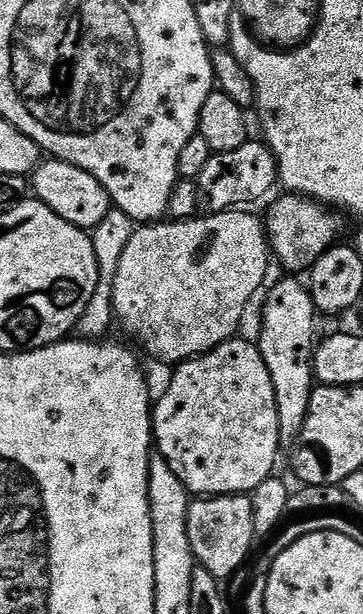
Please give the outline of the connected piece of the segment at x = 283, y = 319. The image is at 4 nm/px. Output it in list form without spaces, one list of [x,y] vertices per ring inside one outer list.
[[[284,277],[281,283],[272,287],[268,300],[264,303],[264,320],[260,323],[258,346],[266,369],[270,369],[270,381],[274,381],[274,401],[278,405],[278,425],[280,441],[292,445],[299,440],[302,425],[306,423],[306,413],[310,407],[310,397],[314,386],[312,356],[317,342],[316,319],[318,312],[312,294],[299,278]]]

